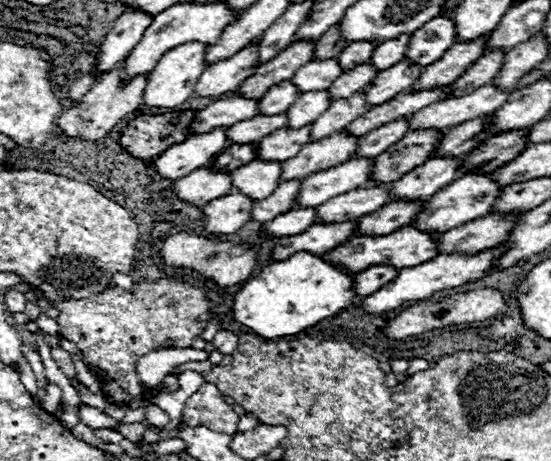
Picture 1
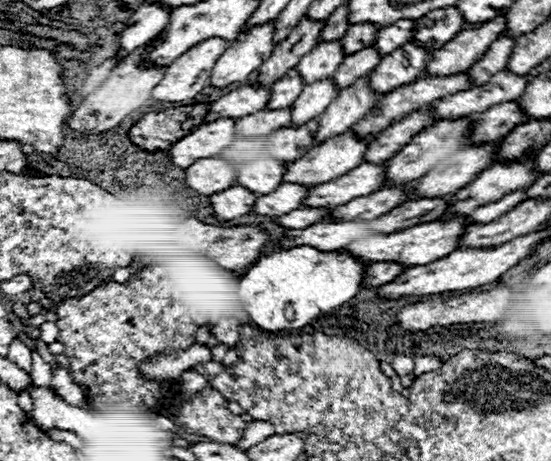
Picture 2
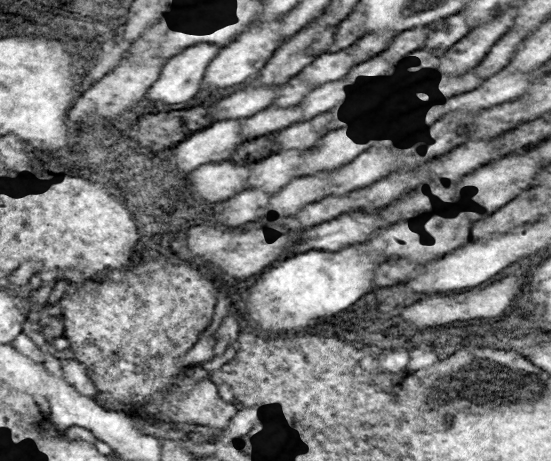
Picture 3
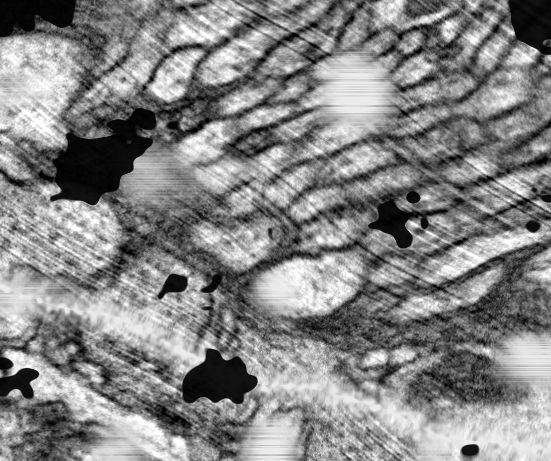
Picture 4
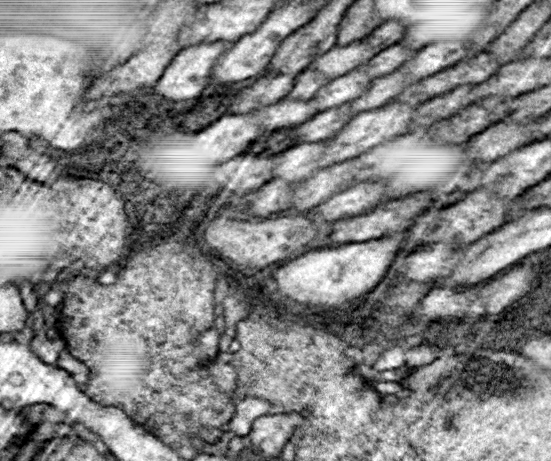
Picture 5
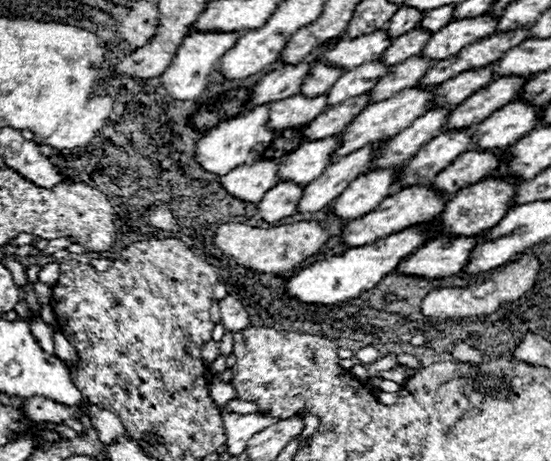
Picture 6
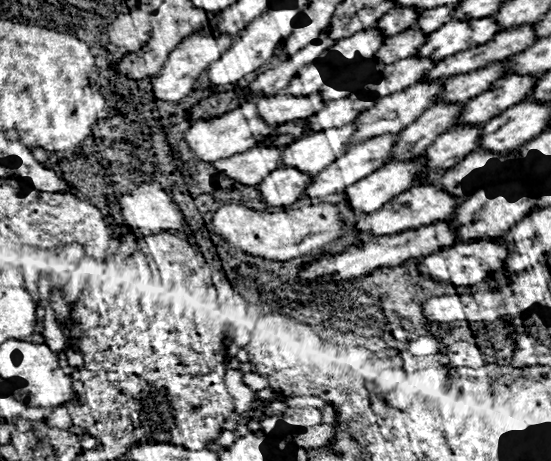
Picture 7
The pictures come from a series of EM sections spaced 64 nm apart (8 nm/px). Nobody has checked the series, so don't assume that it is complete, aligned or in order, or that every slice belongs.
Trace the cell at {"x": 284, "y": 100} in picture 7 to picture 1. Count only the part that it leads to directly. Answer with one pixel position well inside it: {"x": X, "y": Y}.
{"x": 247, "y": 132}

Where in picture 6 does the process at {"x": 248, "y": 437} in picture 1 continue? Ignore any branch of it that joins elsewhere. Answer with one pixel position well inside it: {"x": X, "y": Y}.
{"x": 264, "y": 448}

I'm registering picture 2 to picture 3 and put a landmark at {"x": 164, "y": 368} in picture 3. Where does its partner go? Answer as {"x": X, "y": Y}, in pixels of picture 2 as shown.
{"x": 161, "y": 372}

